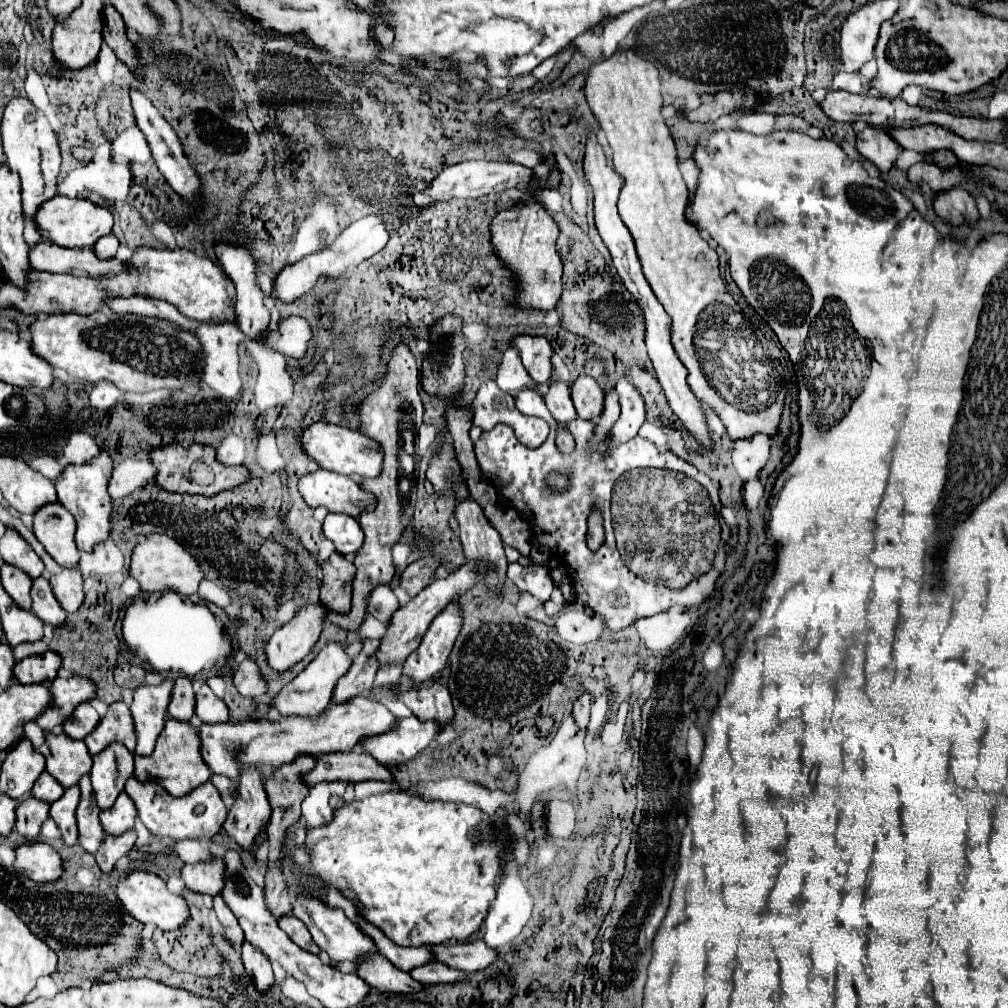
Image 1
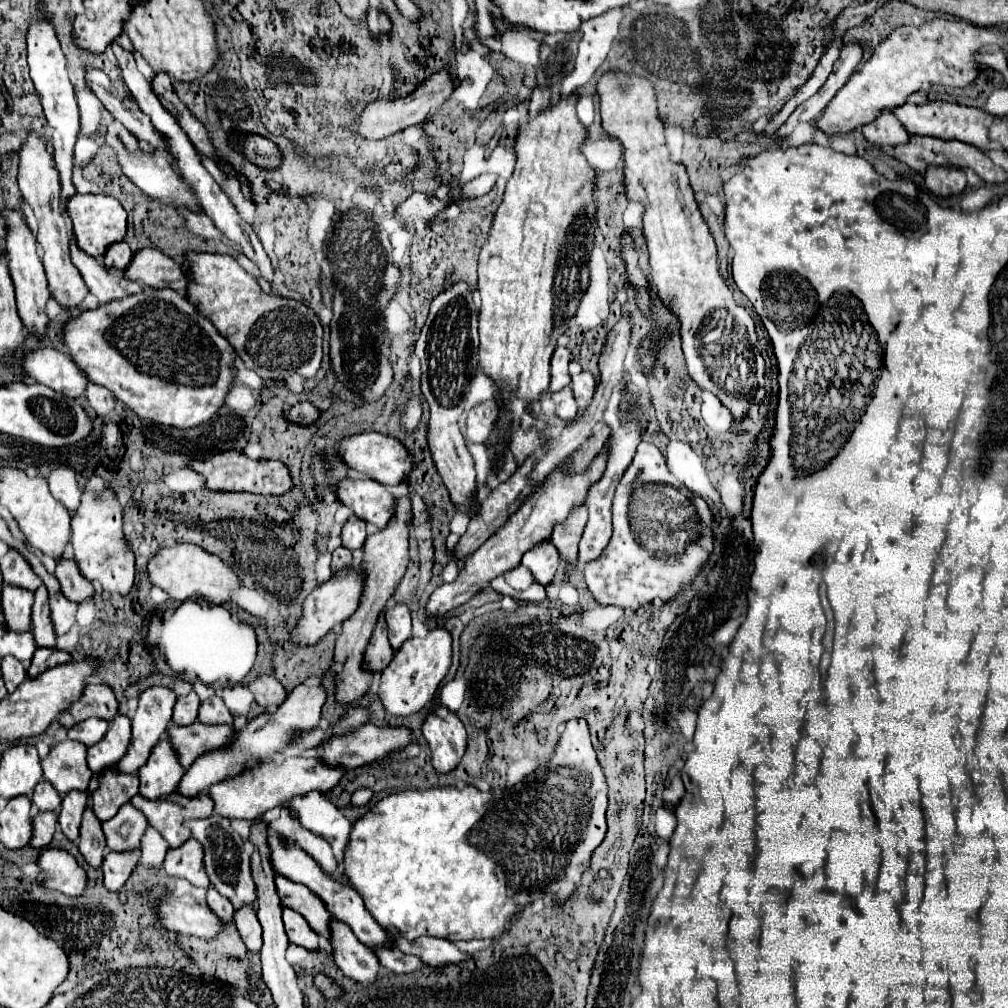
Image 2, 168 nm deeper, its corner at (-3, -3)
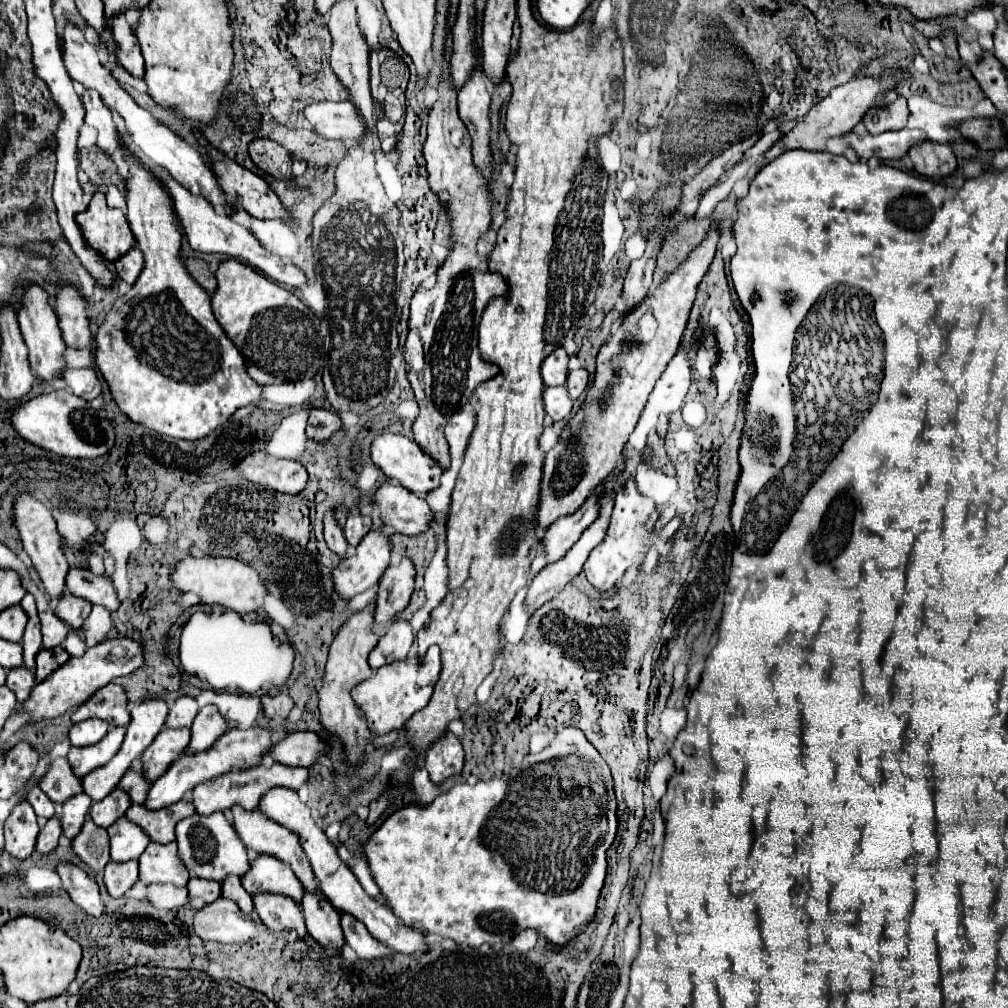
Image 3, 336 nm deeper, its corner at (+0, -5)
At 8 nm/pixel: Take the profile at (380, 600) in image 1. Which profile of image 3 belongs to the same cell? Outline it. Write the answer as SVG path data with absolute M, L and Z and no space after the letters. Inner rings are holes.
M393 621L391 629L383 639L379 639L377 647L369 655L369 665L373 671L379 667L393 663L393 661L403 661L407 659L407 653L413 645L415 637L407 621Z

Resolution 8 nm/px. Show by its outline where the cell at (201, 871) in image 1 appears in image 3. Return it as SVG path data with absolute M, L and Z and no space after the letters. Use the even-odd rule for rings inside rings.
M149 843L149 847L139 857L139 881L145 885L153 883L173 883L183 887L189 879L185 865L177 859L177 845L167 843Z

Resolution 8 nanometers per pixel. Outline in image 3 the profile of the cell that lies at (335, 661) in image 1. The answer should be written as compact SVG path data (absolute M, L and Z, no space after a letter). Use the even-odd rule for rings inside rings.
M251 727L247 731L241 731L241 729L231 729L227 731L217 743L215 747L211 747L209 751L203 751L203 753L197 753L197 755L189 755L189 757L179 757L175 759L169 769L157 779L151 783L149 791L147 791L147 799L141 803L145 809L149 811L155 811L155 809L161 809L161 807L167 807L167 805L173 805L177 801L183 799L183 795L187 791L191 791L197 783L203 783L207 779L213 779L217 775L223 775L227 771L233 771L233 769L249 769L253 765L259 765L261 763L261 757L265 755L265 751L271 747L271 739L269 739L269 731L267 729L259 729L259 727Z

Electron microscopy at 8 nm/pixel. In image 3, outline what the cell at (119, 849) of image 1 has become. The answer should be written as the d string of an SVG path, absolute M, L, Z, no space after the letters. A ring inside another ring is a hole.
M109 861L105 867L105 887L111 897L121 897L125 891L129 891L137 881L137 861L125 861L115 863Z

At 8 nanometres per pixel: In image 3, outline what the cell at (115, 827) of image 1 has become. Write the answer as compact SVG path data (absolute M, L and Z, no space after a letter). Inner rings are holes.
M125 817L117 819L109 829L111 837L111 859L113 861L131 861L139 859L139 855L149 845L149 837L141 827L129 823Z

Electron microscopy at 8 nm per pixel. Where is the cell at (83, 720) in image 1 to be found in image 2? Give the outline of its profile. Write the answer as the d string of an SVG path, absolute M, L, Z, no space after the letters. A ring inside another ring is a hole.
M88 719L88 721L80 721L80 725L74 725L72 729L68 729L68 739L80 741L84 745L94 745L98 743L104 733L108 729L108 723L104 719Z

